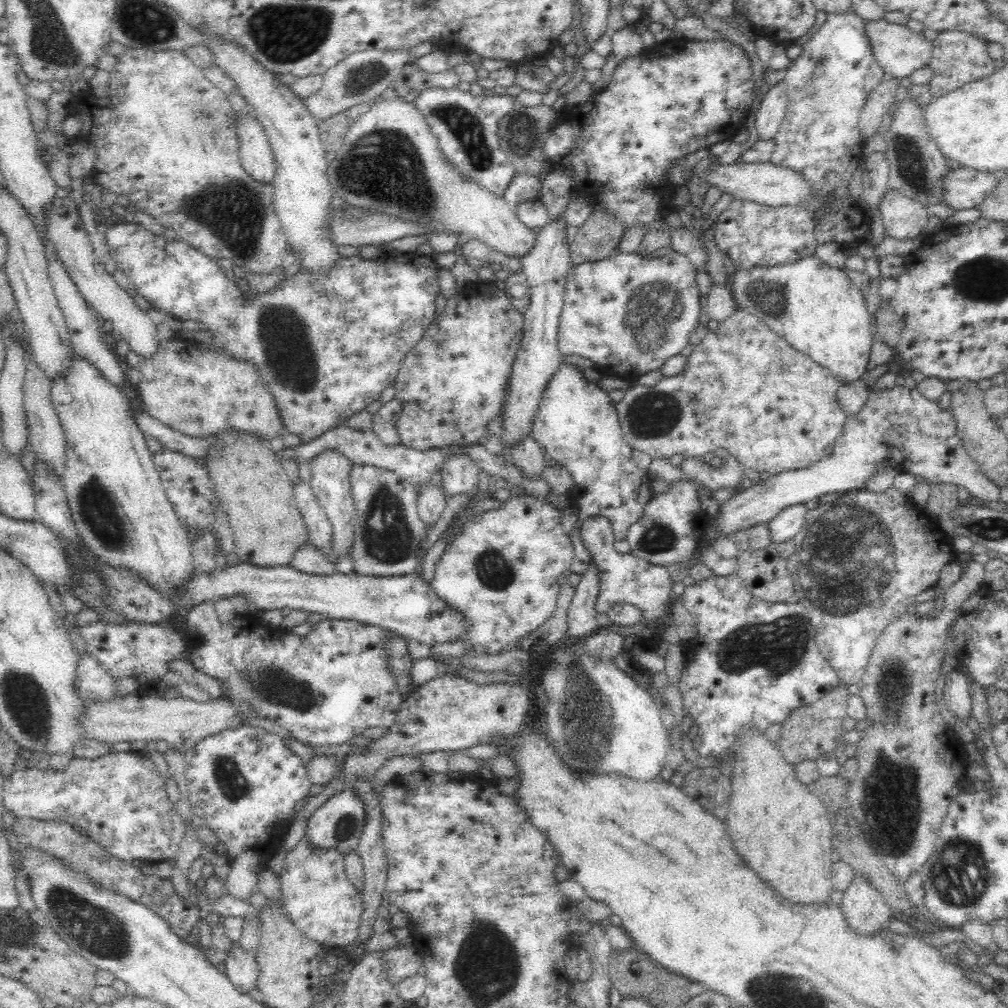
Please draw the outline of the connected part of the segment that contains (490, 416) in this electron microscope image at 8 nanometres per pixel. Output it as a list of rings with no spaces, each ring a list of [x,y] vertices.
[[[476,280],[474,283],[469,283],[464,290],[460,290],[457,295],[447,300],[445,312],[440,317],[436,316],[434,322],[428,326],[426,334],[422,336],[422,340],[402,360],[400,372],[398,372],[394,382],[395,397],[402,401],[403,406],[403,411],[395,424],[396,432],[400,438],[400,444],[418,450],[426,450],[444,448],[451,444],[466,446],[474,445],[476,442],[482,442],[487,432],[487,424],[492,422],[503,411],[505,396],[507,395],[506,384],[509,384],[513,362],[515,361],[518,348],[520,348],[520,342],[522,342],[523,338],[523,321],[524,316],[511,304],[505,291],[498,289],[494,283],[487,281]]]

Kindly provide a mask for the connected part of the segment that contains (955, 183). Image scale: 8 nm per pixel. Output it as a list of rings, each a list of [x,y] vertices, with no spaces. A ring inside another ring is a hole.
[[[960,167],[952,170],[943,184],[944,204],[956,210],[968,210],[978,208],[986,198],[990,198],[999,179],[994,173]]]

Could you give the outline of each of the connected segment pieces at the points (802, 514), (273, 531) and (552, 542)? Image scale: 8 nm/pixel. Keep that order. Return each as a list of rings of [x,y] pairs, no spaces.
[[[794,504],[781,510],[778,516],[767,522],[768,540],[777,546],[796,538],[805,526],[806,511],[803,504]]]
[[[237,432],[208,438],[212,448],[204,465],[231,525],[236,556],[240,562],[258,568],[291,567],[294,556],[310,544],[310,536],[302,509],[293,495],[293,483],[269,441]]]
[[[512,496],[502,502],[498,509],[480,513],[475,520],[469,522],[462,535],[459,535],[454,541],[448,543],[444,555],[435,566],[434,581],[431,583],[431,588],[434,591],[434,595],[438,596],[440,601],[445,602],[452,610],[461,614],[463,618],[465,631],[461,635],[458,635],[455,640],[456,642],[461,642],[464,645],[464,649],[466,649],[466,652],[462,656],[459,656],[460,659],[469,659],[484,655],[495,656],[514,649],[520,649],[522,640],[546,624],[546,620],[556,612],[557,599],[561,590],[561,586],[557,584],[558,578],[565,575],[565,571],[569,568],[572,558],[574,558],[574,548],[572,547],[572,543],[570,543],[570,536],[567,536],[562,530],[561,518],[563,516],[561,515],[563,514],[558,509],[550,507],[548,503],[543,503],[541,499]]]

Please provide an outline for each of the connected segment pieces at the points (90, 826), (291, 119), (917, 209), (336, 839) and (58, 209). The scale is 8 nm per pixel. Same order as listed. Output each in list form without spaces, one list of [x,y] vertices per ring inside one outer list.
[[[133,750],[112,751],[95,759],[75,757],[65,771],[51,766],[39,769],[30,765],[27,769],[14,771],[3,780],[3,807],[5,812],[16,818],[38,820],[58,819],[78,827],[84,835],[94,839],[111,855],[126,862],[152,864],[159,861],[172,861],[184,836],[184,823],[169,801],[166,783],[154,762],[145,753]]]
[[[206,37],[213,58],[219,66],[233,80],[237,81],[238,89],[242,93],[242,98],[250,104],[254,110],[254,117],[262,125],[268,142],[272,147],[274,155],[274,163],[276,163],[276,177],[273,183],[273,205],[275,213],[281,222],[289,248],[293,250],[292,259],[298,259],[301,264],[299,272],[328,272],[334,268],[334,264],[340,260],[341,246],[336,245],[336,241],[330,235],[330,208],[333,195],[333,188],[328,179],[329,162],[326,161],[326,152],[322,148],[320,135],[316,126],[318,120],[314,119],[308,109],[304,107],[304,100],[298,96],[294,96],[289,86],[280,85],[274,80],[274,74],[258,65],[256,60],[252,59],[246,51],[242,51],[240,47],[230,45],[230,42],[220,41],[216,37]]]
[[[888,190],[882,199],[879,214],[883,219],[885,235],[904,240],[924,233],[930,211],[898,190]]]
[[[345,788],[341,794],[336,794],[325,804],[309,816],[304,837],[308,844],[320,850],[332,850],[340,854],[350,854],[357,850],[357,846],[365,823],[365,809],[362,801],[352,793],[350,788]]]
[[[71,197],[54,198],[46,218],[46,237],[50,239],[52,247],[56,247],[58,257],[62,259],[66,271],[76,283],[92,312],[100,321],[112,321],[114,329],[128,342],[130,350],[136,352],[140,359],[150,360],[158,354],[158,348],[163,342],[158,336],[158,328],[151,322],[146,306],[116,284],[114,275],[108,275],[108,266],[98,263],[76,205]]]

